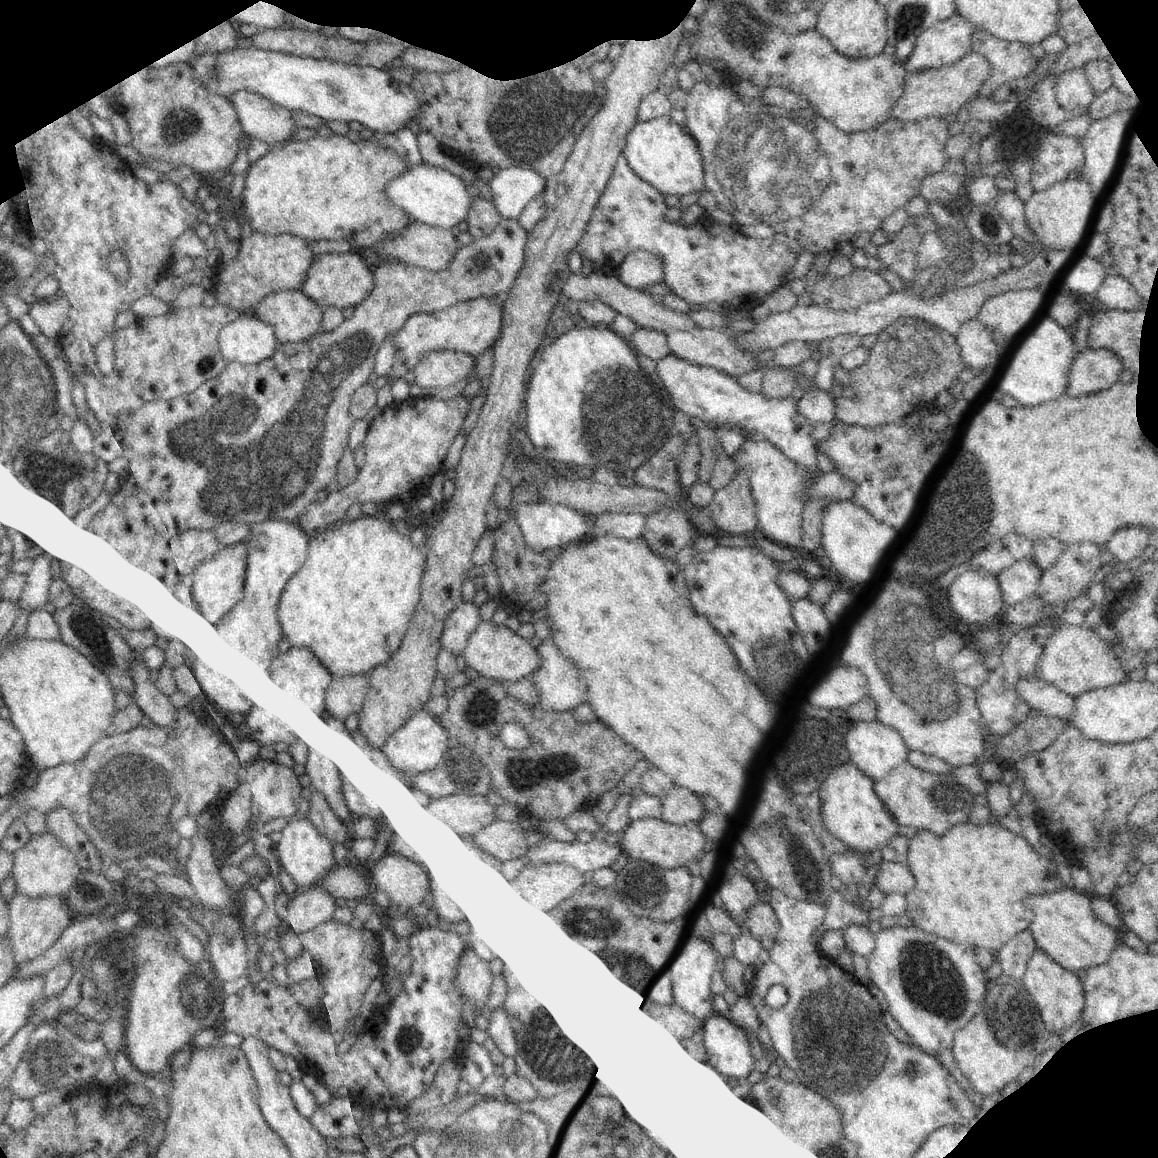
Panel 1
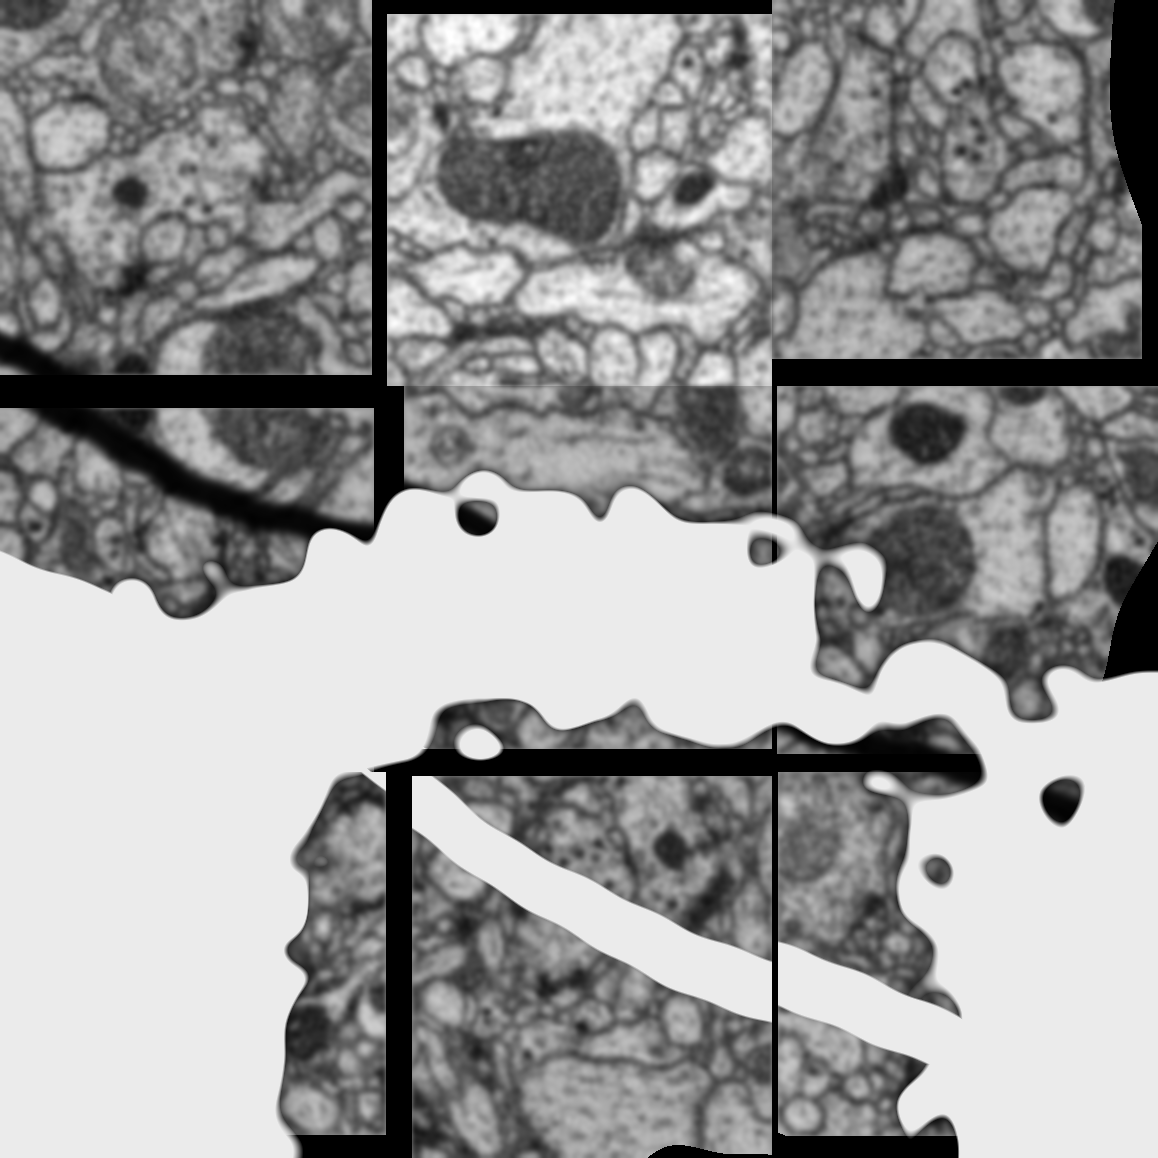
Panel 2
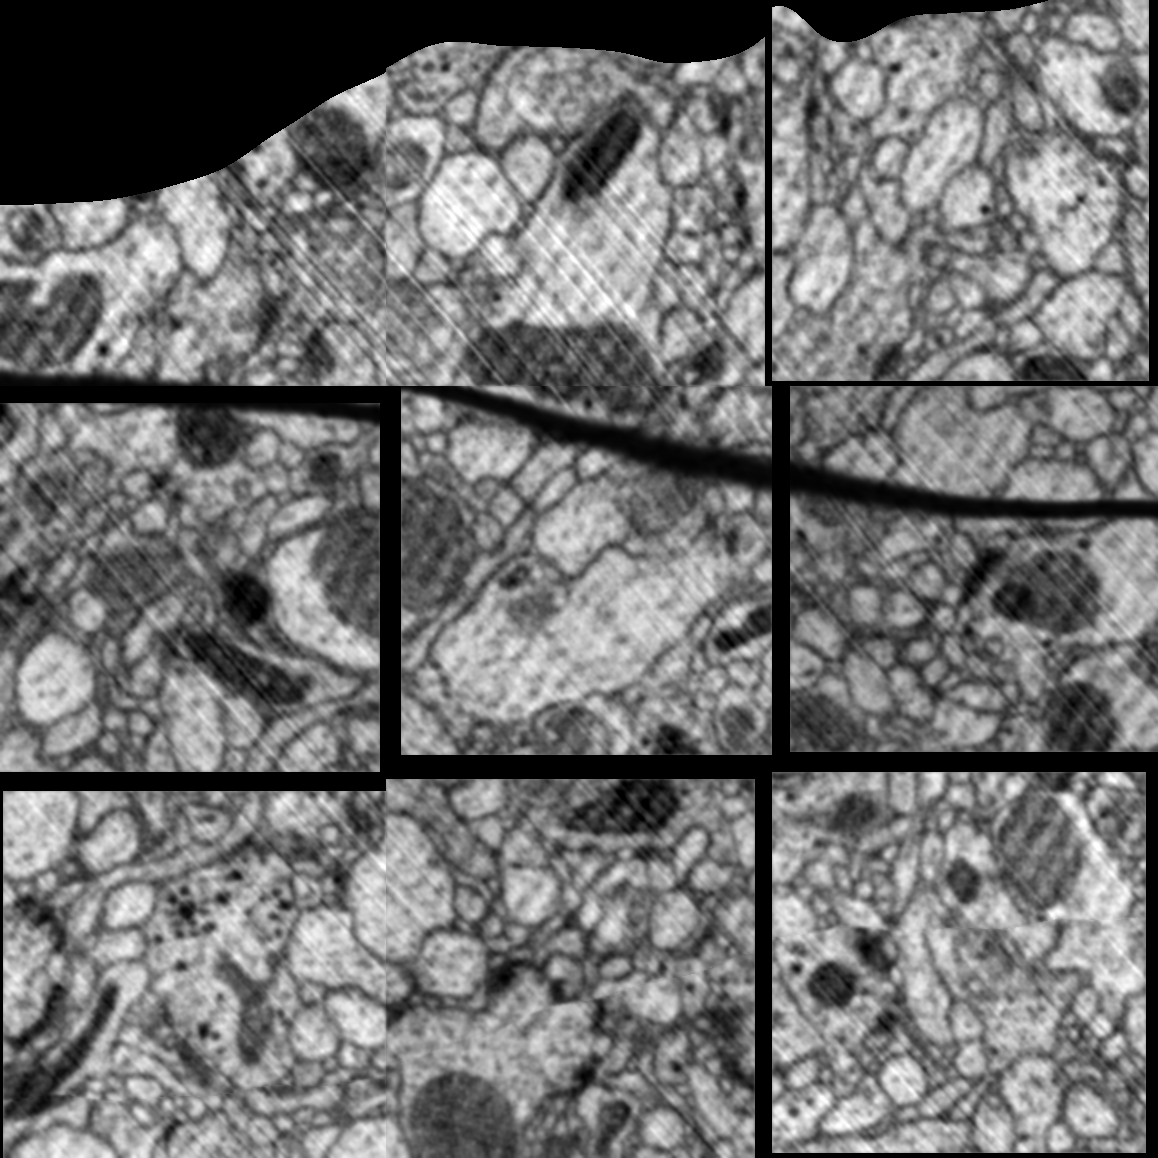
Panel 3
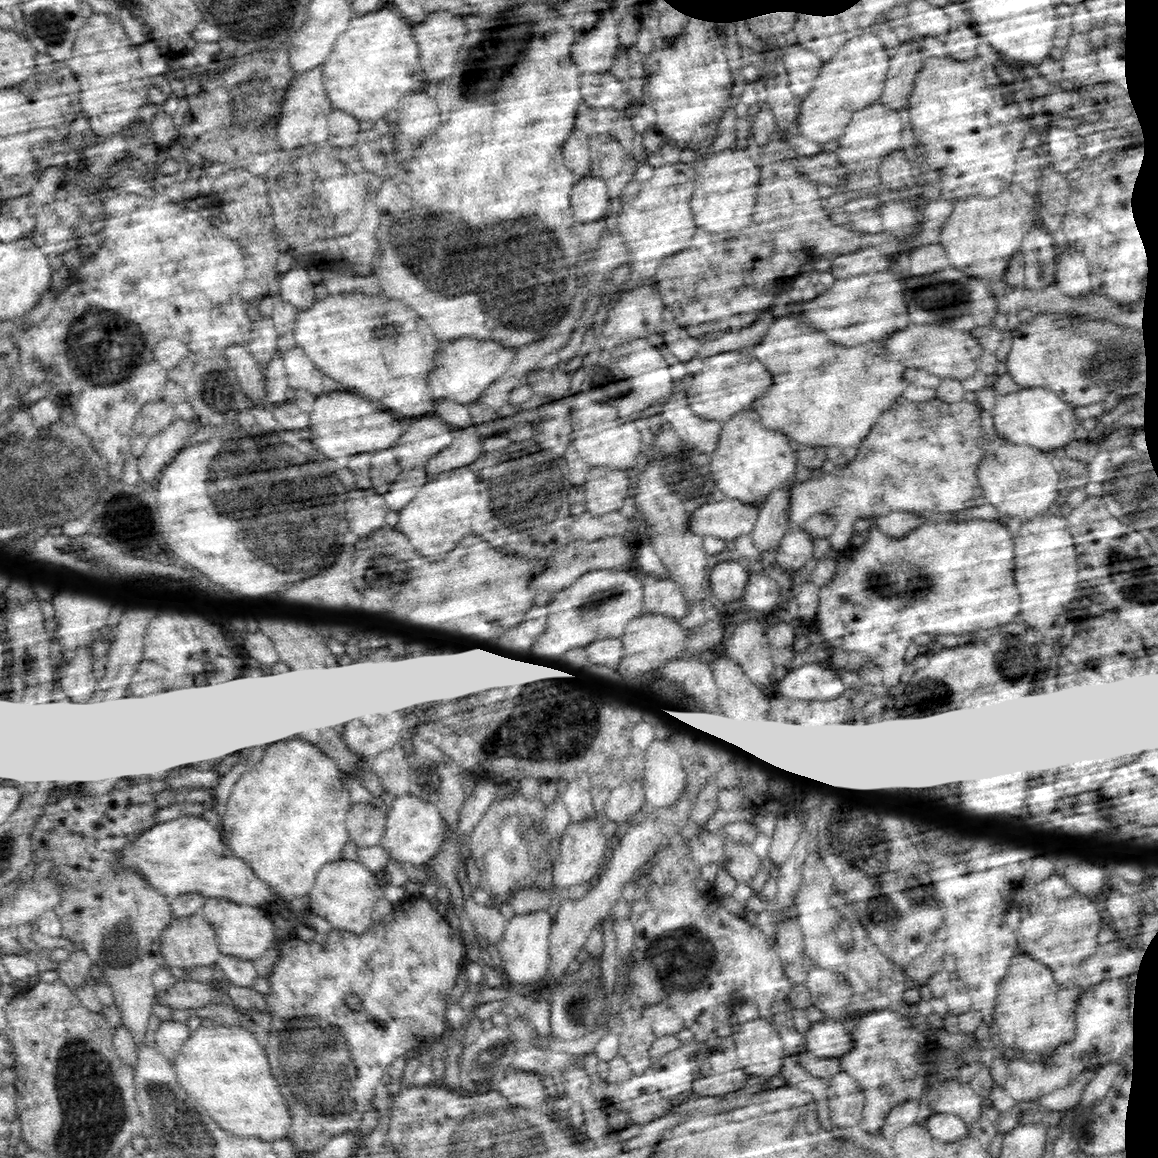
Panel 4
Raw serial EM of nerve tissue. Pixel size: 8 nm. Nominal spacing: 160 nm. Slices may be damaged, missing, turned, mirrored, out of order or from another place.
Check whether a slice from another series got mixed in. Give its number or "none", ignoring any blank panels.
none

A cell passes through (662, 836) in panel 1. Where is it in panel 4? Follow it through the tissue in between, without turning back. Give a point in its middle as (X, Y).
(648, 642)

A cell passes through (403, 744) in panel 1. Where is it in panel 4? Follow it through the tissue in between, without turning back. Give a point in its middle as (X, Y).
(415, 832)

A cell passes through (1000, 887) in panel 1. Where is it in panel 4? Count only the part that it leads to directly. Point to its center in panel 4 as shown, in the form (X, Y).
(821, 395)

